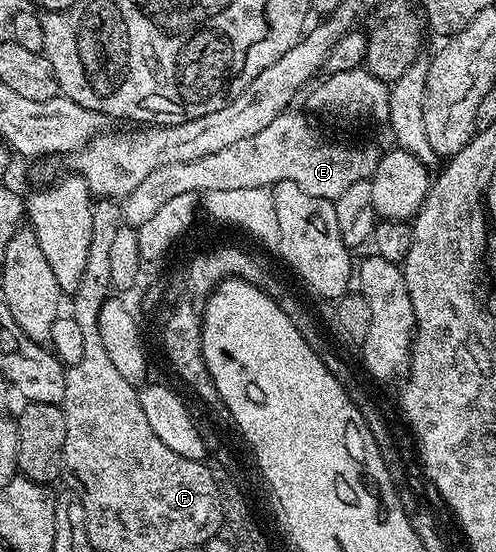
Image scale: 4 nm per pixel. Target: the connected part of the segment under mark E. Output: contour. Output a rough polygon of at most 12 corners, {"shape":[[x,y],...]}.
{"shape":[[287,109],[254,136],[148,172],[124,199],[137,228],[183,192],[296,184],[331,200],[374,172]]}

